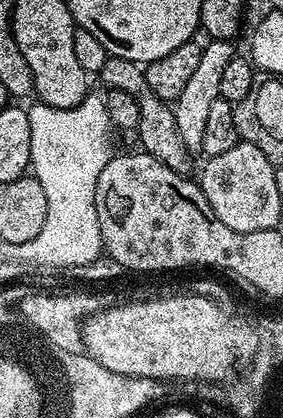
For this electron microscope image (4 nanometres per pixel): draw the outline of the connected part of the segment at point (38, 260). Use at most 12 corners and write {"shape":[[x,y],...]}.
{"shape":[[106,97],[33,104],[30,167],[46,195],[21,259],[71,270],[103,255],[95,186]]}

